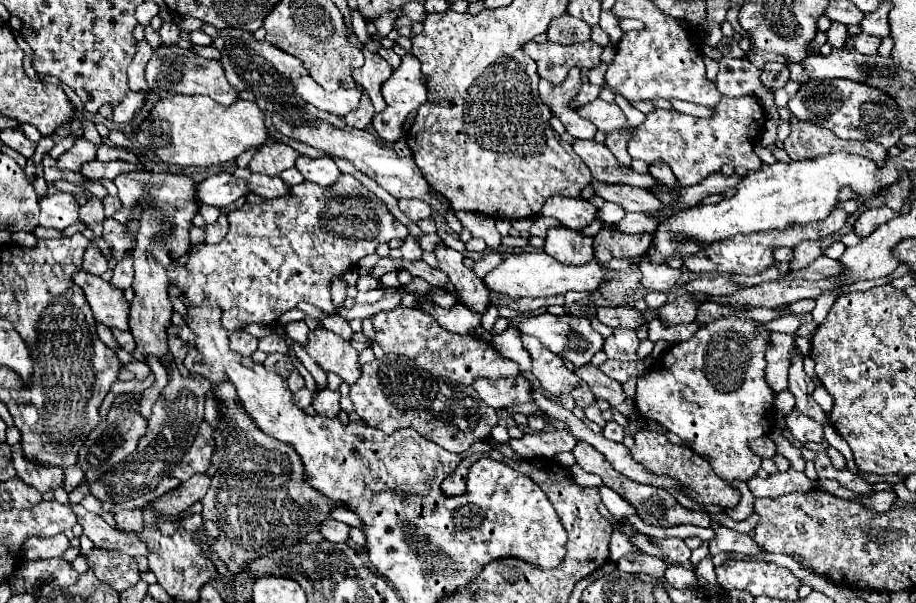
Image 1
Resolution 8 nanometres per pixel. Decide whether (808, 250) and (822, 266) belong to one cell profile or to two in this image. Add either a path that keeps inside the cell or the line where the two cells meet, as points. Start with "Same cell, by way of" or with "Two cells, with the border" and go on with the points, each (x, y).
Two cells, with the border (790, 272), (795, 272), (809, 266), (823, 253)

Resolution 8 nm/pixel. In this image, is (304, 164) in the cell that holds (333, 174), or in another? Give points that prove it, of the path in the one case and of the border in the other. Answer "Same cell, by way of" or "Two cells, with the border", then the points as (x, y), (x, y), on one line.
Same cell, by way of (331, 176)

